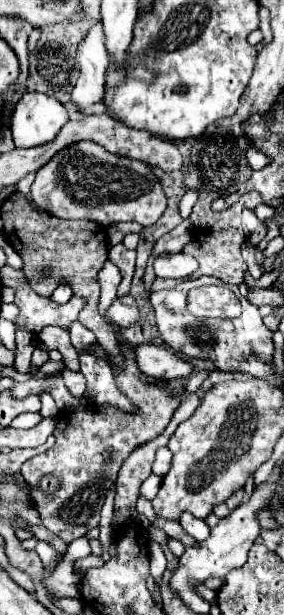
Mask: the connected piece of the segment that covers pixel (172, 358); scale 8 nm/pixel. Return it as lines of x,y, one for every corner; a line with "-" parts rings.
135,345
135,361
139,371
145,375
151,375
155,379
167,381
173,377
187,377
193,373
193,367
185,363
181,357
175,353
157,347
157,345

